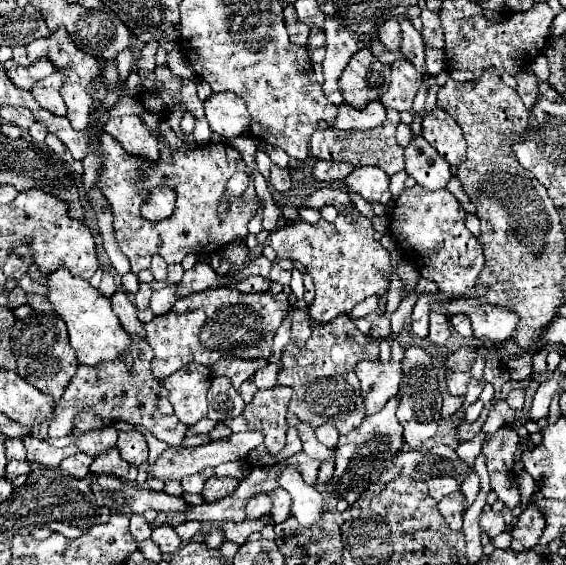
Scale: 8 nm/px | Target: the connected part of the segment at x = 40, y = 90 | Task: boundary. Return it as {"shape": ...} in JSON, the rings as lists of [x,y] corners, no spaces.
{"shape":[[[53,72],[51,76],[39,80],[33,88],[31,88],[31,94],[35,96],[37,104],[43,108],[43,110],[49,110],[51,114],[57,114],[57,116],[65,116],[67,108],[65,108],[65,102],[59,94],[59,88],[61,88],[61,82],[63,82],[63,72]]]}

